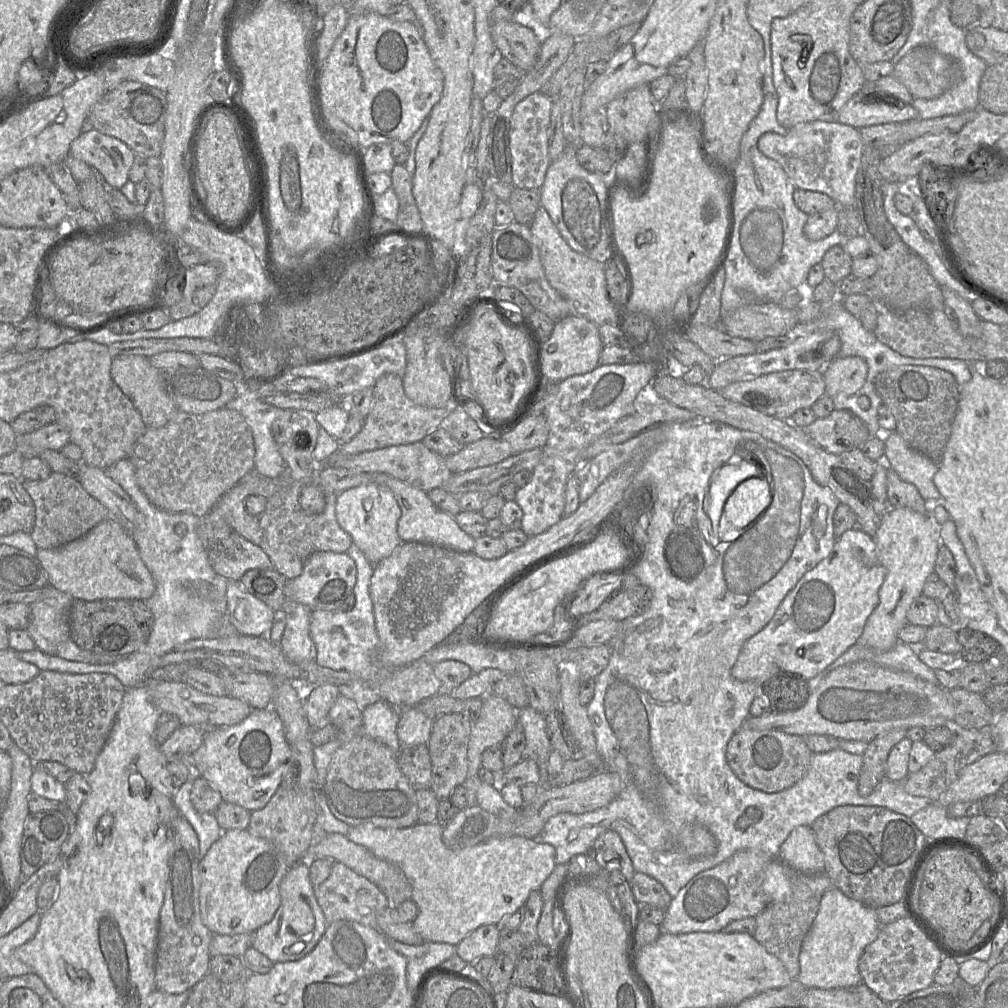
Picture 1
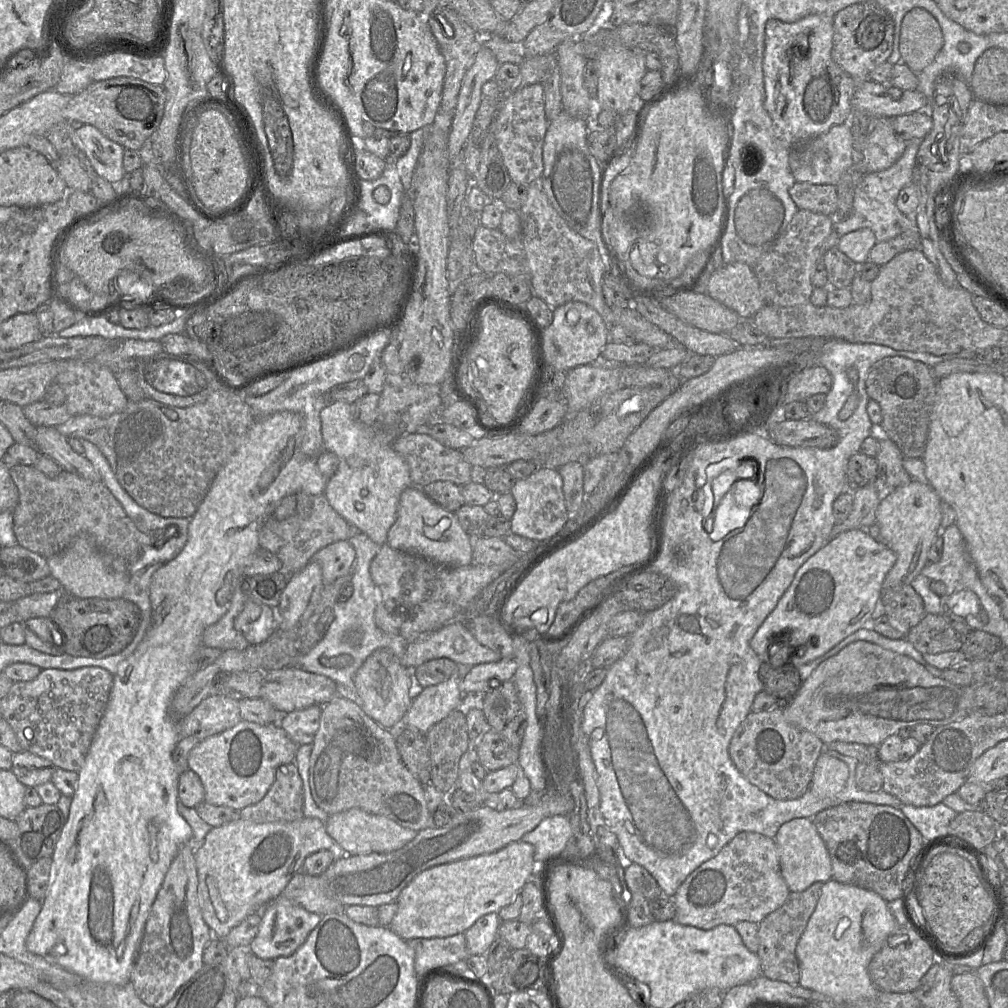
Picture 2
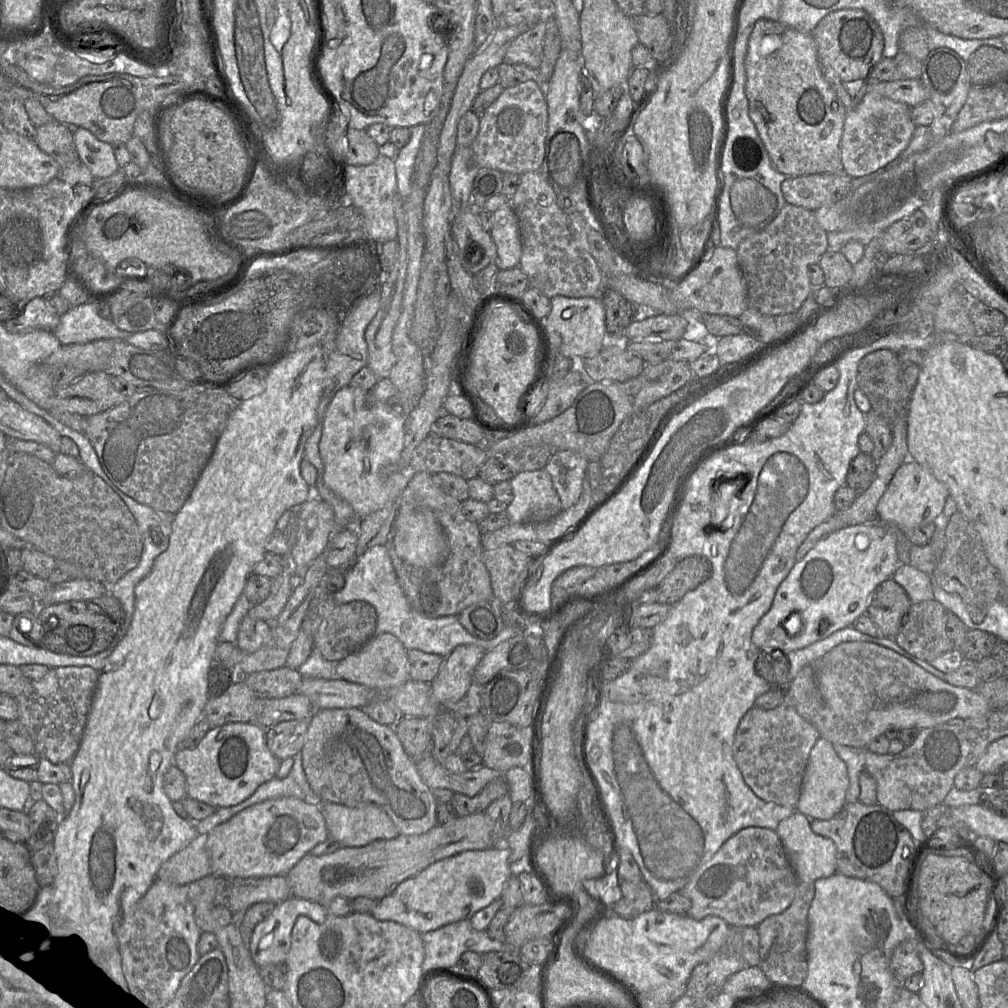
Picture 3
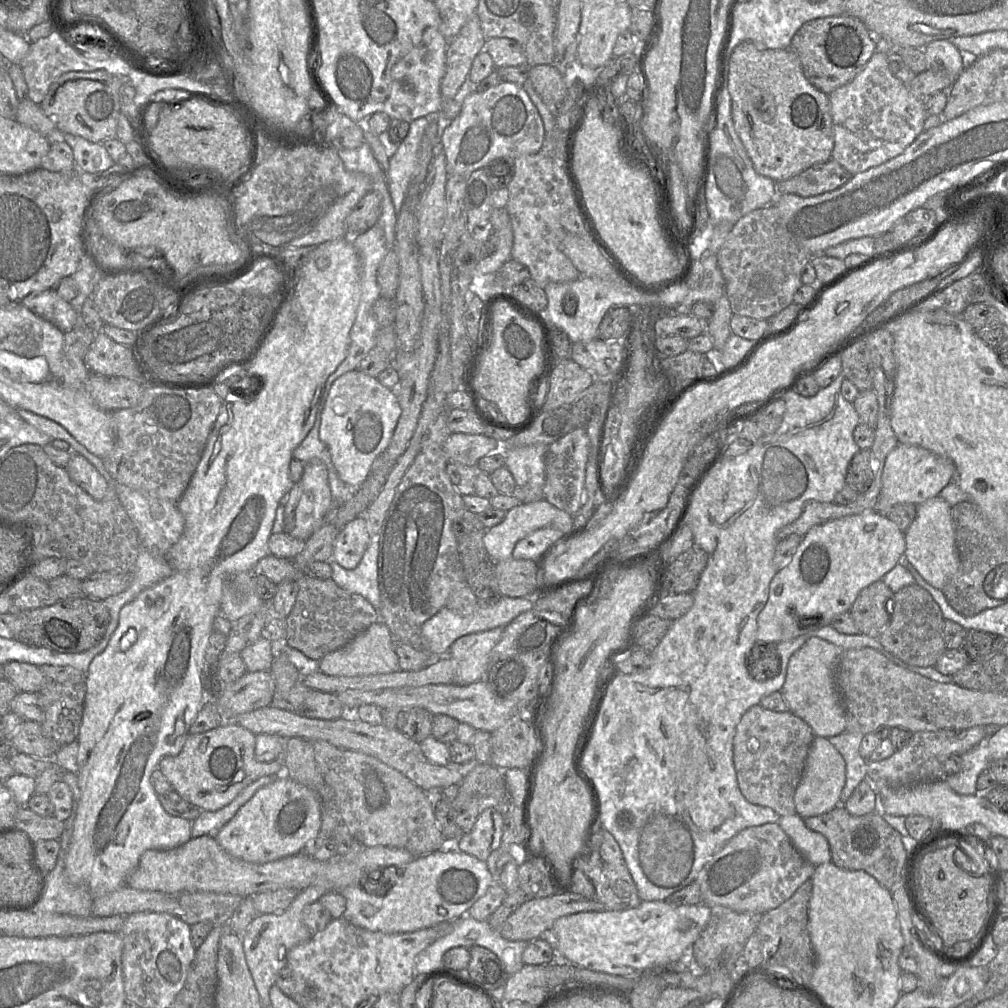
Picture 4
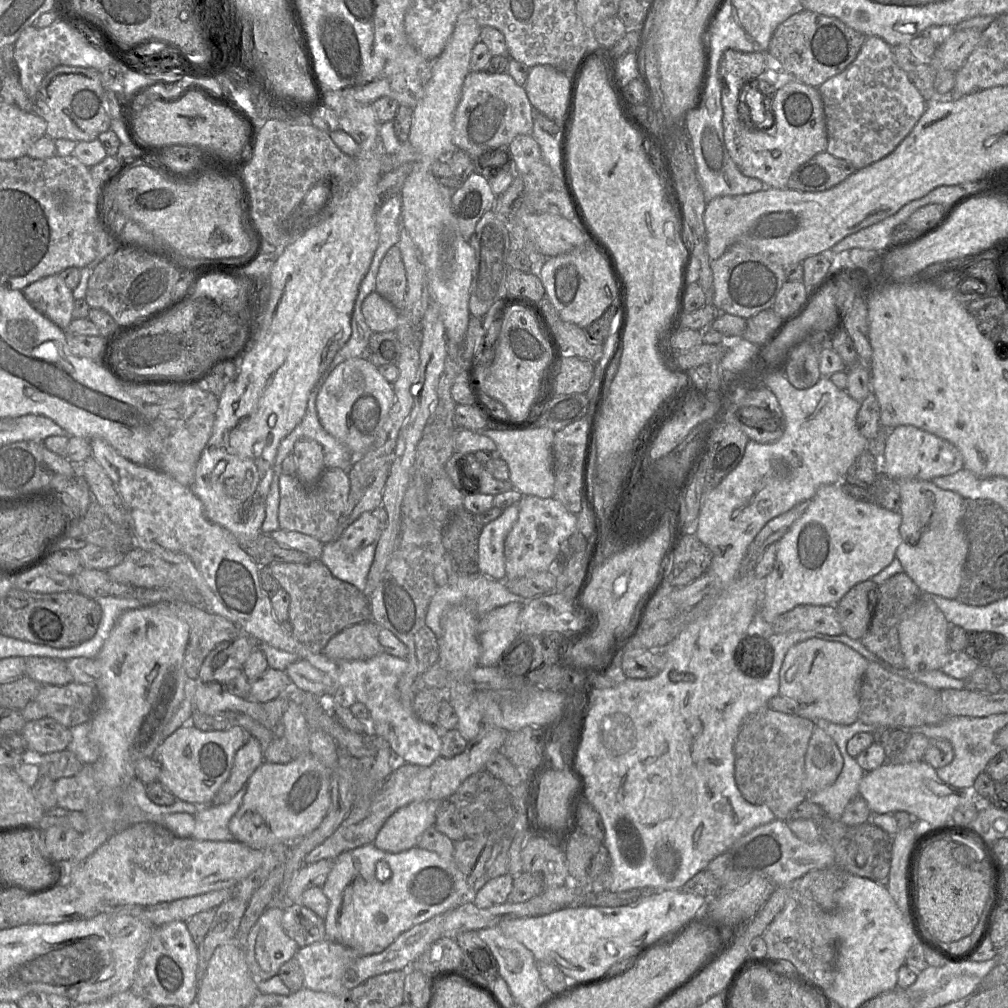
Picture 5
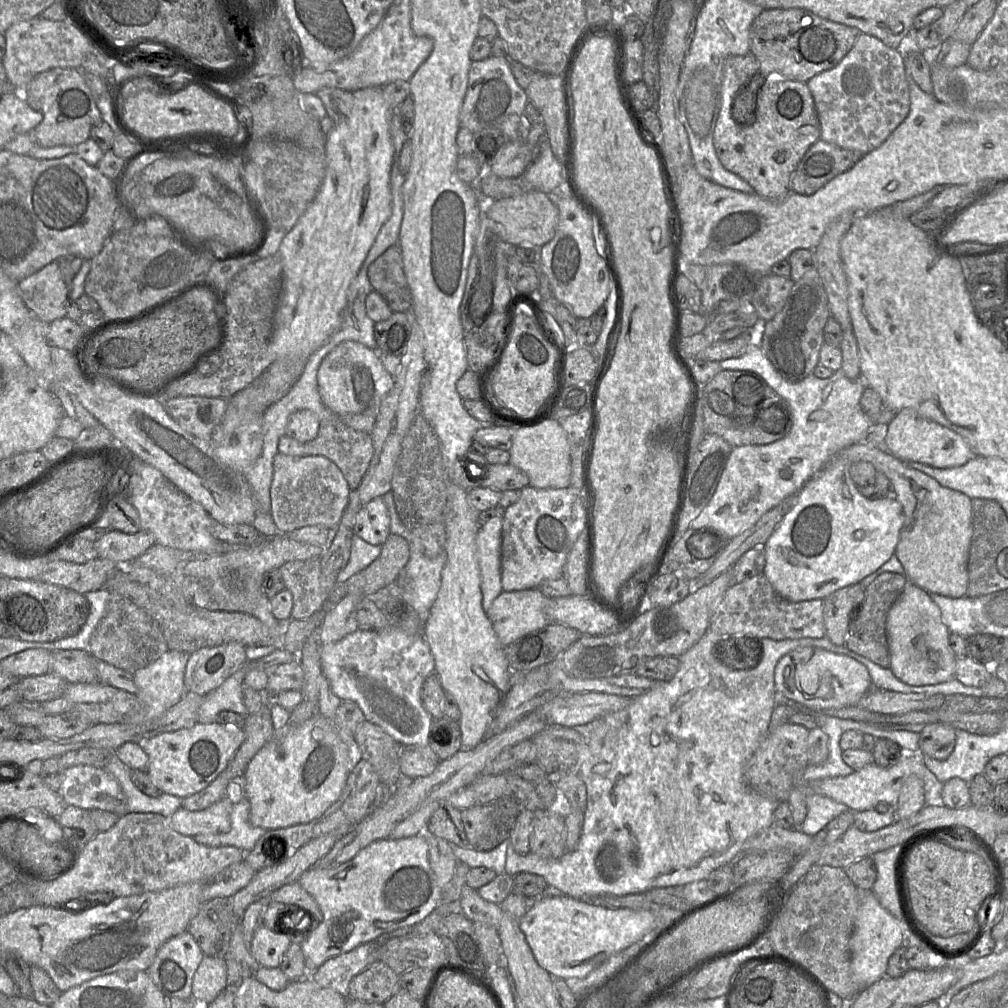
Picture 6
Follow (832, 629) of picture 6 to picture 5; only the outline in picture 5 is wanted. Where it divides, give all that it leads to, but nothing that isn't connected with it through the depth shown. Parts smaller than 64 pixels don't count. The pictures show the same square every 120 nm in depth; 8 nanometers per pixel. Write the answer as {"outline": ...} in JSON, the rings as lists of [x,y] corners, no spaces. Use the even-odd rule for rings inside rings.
{"outline":[[[871,579],[860,582],[835,605],[845,635],[860,640],[866,634],[877,602],[877,588]]]}

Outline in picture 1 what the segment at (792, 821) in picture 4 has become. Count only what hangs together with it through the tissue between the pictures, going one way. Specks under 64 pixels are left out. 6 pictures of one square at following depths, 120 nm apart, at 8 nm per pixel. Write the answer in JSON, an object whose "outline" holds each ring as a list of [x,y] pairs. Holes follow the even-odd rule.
{"outline":[[[800,825],[791,831],[780,847],[778,859],[804,874],[825,871],[824,855],[810,826]]]}

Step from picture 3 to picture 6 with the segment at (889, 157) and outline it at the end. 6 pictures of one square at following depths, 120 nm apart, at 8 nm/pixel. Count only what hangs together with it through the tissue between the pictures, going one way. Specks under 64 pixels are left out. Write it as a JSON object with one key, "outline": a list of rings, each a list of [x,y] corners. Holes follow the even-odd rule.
{"outline":[[[868,34],[859,35],[838,65],[814,76],[806,84],[814,99],[821,139],[861,154],[881,146],[910,110],[903,52]]]}

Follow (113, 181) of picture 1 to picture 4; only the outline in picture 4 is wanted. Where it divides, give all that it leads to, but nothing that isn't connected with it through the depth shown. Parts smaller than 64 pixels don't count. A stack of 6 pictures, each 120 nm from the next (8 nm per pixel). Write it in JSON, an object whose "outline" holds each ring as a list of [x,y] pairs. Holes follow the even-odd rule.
{"outline":[[[76,136],[72,149],[78,172],[102,172],[115,163],[104,148],[103,143],[92,143]]]}

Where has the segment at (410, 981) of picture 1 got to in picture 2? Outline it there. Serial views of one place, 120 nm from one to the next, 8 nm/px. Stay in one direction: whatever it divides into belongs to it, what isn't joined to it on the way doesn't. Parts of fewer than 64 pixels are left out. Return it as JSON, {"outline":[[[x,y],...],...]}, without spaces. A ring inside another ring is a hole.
{"outline":[[[464,933],[444,938],[414,938],[407,942],[415,953],[414,970],[417,979],[431,967],[447,966],[474,956],[467,951]]]}

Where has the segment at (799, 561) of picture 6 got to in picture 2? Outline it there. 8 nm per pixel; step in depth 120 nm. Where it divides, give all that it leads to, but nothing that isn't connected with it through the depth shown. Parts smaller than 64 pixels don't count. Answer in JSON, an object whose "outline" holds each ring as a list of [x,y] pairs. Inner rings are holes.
{"outline":[[[851,529],[832,537],[797,570],[774,610],[750,640],[750,647],[762,662],[769,661],[769,654],[775,650],[785,652],[786,659],[779,659],[774,663],[789,663],[797,670],[824,655],[847,636],[869,626],[873,616],[879,611],[884,579],[896,560],[896,553],[874,539],[866,529]]]}

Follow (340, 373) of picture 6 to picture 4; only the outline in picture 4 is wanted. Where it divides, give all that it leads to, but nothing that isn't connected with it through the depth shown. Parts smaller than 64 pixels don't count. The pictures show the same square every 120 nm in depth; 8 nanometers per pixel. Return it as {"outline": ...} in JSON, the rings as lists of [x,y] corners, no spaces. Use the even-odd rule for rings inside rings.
{"outline":[[[355,369],[333,382],[322,408],[319,438],[328,448],[340,479],[352,489],[357,489],[366,481],[373,461],[388,448],[400,415],[395,390],[386,388],[375,377]]]}

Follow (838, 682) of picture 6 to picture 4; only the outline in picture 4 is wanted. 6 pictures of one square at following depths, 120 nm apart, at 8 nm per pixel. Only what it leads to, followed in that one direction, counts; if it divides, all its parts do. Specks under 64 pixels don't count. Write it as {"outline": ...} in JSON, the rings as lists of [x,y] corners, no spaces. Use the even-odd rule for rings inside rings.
{"outline":[[[809,638],[791,656],[786,679],[780,693],[788,704],[789,710],[804,720],[815,736],[830,738],[846,729],[846,716],[842,698],[837,686],[837,668],[844,652],[826,640]]]}

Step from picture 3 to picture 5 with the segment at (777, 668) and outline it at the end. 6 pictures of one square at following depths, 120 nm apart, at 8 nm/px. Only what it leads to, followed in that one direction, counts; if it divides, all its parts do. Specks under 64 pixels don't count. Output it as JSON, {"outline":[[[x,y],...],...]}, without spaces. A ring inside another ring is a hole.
{"outline":[[[748,633],[737,647],[738,664],[746,674],[755,679],[764,679],[773,662],[773,649],[766,638],[757,633]]]}

